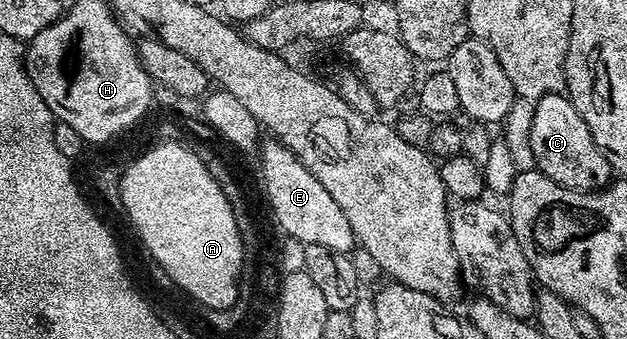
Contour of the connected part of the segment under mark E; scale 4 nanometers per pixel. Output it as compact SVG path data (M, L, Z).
M272 138L264 145L267 149L264 155L267 175L263 178L263 181L268 183L268 190L272 196L268 208L271 213L273 212L276 215L276 220L280 223L282 230L281 233L285 237L293 236L304 245L326 246L335 252L351 253L358 244L356 235L346 218L346 214L342 214L342 206L338 206L338 202L334 202L334 198L330 198L330 193L327 192L326 186L322 186L322 182L318 182L318 178L314 178L314 174L310 174L310 170L306 170L306 166L302 166L302 162L298 162L296 155L286 145L281 144L279 140Z

